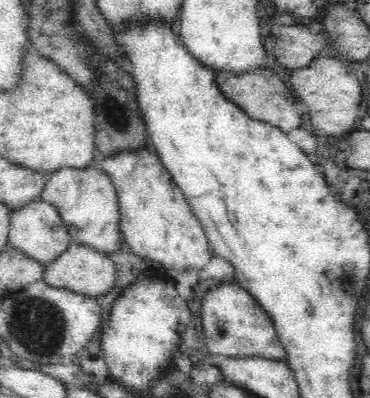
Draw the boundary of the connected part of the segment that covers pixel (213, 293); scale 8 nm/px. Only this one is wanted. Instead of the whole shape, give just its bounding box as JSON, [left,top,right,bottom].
[201,278,286,359]

